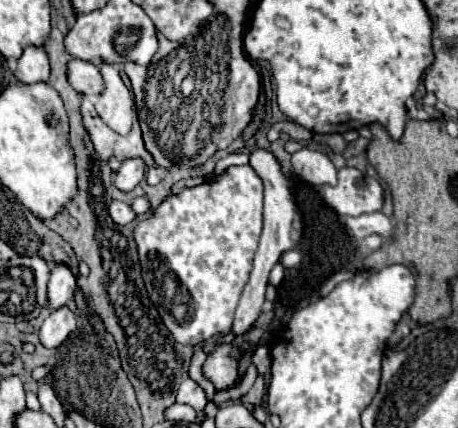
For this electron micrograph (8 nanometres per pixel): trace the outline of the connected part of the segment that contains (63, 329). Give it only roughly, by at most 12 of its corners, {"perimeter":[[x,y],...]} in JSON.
{"perimeter":[[69,308],[45,318],[37,332],[45,348],[59,348],[75,332],[77,322]]}

